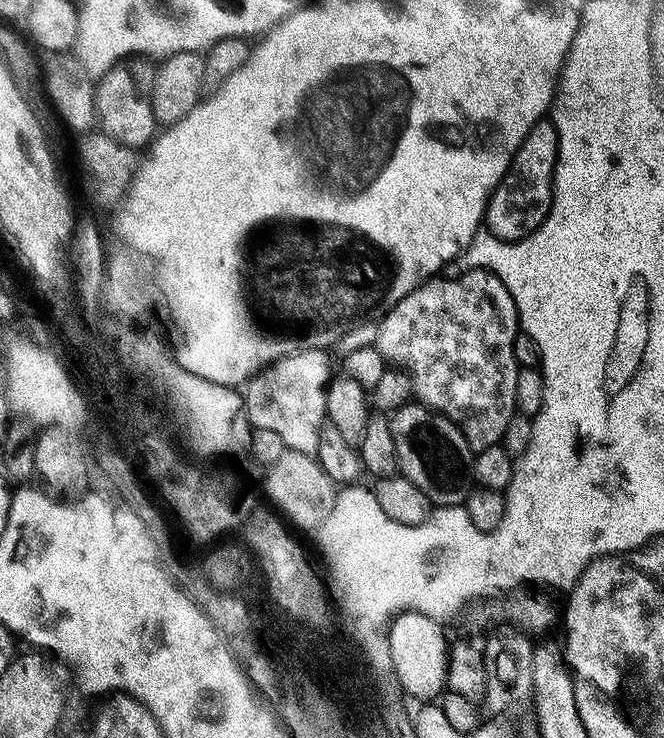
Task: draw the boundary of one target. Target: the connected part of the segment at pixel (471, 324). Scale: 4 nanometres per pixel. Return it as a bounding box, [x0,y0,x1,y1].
[374,268,521,450]

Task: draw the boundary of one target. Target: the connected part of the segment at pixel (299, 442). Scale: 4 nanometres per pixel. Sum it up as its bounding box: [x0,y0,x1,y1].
[246,349,332,453]

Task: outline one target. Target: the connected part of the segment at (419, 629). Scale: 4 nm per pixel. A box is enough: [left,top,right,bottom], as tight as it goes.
[388,612,449,702]

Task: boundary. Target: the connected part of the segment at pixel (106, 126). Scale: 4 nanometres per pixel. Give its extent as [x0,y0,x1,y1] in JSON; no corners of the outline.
[94,56,158,150]

